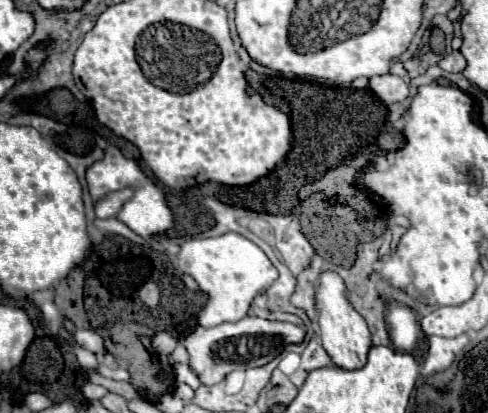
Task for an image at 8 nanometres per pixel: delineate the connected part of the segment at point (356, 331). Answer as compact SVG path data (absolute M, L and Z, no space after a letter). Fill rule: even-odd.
M324 272L318 278L316 286L316 310L318 310L318 326L322 346L332 358L332 362L342 370L358 370L366 364L368 352L372 348L372 334L364 322L364 318L350 306L344 290L344 282L336 272Z

